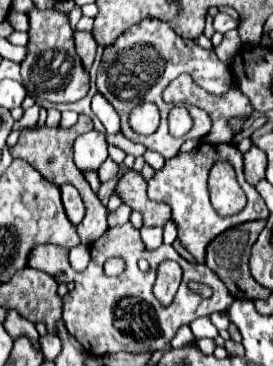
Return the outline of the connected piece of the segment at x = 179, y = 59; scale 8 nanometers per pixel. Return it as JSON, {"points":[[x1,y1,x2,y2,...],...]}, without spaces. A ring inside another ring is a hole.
{"points":[[146,19,138,25,132,27,132,31,126,31,122,33,114,45,106,47,104,49,104,55,102,55,102,63,100,63,100,69,98,69,98,79,96,79,96,87,98,91,106,97,106,101,118,111,120,115,120,121,122,121,122,133,134,141,134,143,142,143,146,145,148,149,152,151,158,151,162,153,166,159,174,157,180,149,180,145,186,141,186,139,200,139,204,137,208,131,210,131,210,115,202,109,196,109,194,107,194,127,188,135,176,139,168,133,168,123,166,123,166,117,168,117,168,111,172,109,170,103,164,103,162,99,162,91,166,89,167,85,174,78,178,77,180,73,188,73,194,83,198,83,202,89,210,91,210,93,226,93,226,87,230,87,230,71,228,67,214,55,214,51,204,51,198,43,194,41,184,41,182,37,178,37,174,33,172,27,168,27,168,23,162,23,158,19],[156,71,164,71,156,82],[144,101,152,101,158,105,160,109,160,127,154,135,148,135,148,137,142,137,138,133,132,133,130,131,130,123,128,123,128,115,130,111,138,105,138,103,144,103]]}

